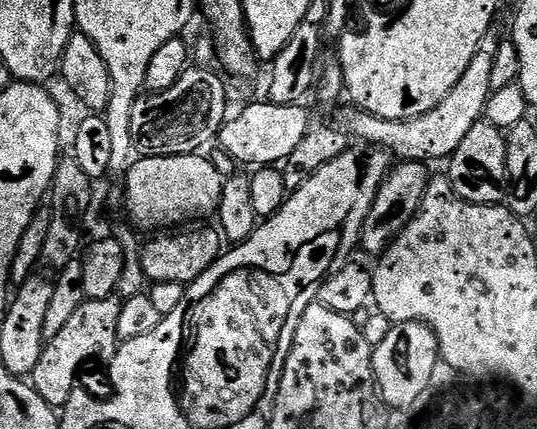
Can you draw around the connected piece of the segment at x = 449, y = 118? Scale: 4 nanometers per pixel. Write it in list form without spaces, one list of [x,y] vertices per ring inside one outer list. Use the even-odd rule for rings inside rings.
[[[492,27],[489,33],[485,33],[473,61],[469,61],[469,69],[465,69],[465,73],[461,75],[461,81],[457,81],[457,85],[449,89],[449,97],[445,97],[445,101],[441,101],[441,105],[437,105],[429,113],[412,119],[389,121],[351,105],[343,115],[342,130],[352,140],[380,148],[386,151],[388,156],[399,161],[422,163],[432,161],[431,159],[450,160],[452,153],[461,145],[461,141],[465,141],[469,129],[480,123],[487,110],[487,102],[491,99],[492,92],[493,61],[503,40],[502,33],[498,31],[498,28]]]

